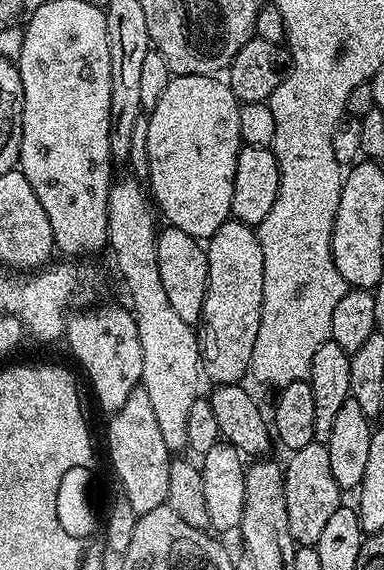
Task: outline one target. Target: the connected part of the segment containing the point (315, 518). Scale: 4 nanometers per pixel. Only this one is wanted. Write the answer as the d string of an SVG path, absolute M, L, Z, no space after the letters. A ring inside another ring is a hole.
M319 442L303 445L303 449L288 456L289 464L284 464L285 496L287 497L287 525L293 542L302 547L316 547L319 536L335 509L343 506L342 487L331 474L331 457L326 444Z

